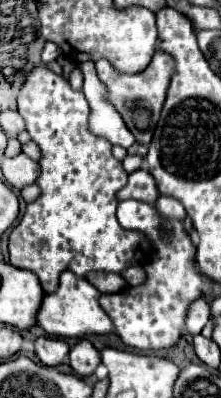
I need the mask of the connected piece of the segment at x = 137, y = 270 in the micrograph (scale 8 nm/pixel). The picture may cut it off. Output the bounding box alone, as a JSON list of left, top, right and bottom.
[121,267,145,285]

